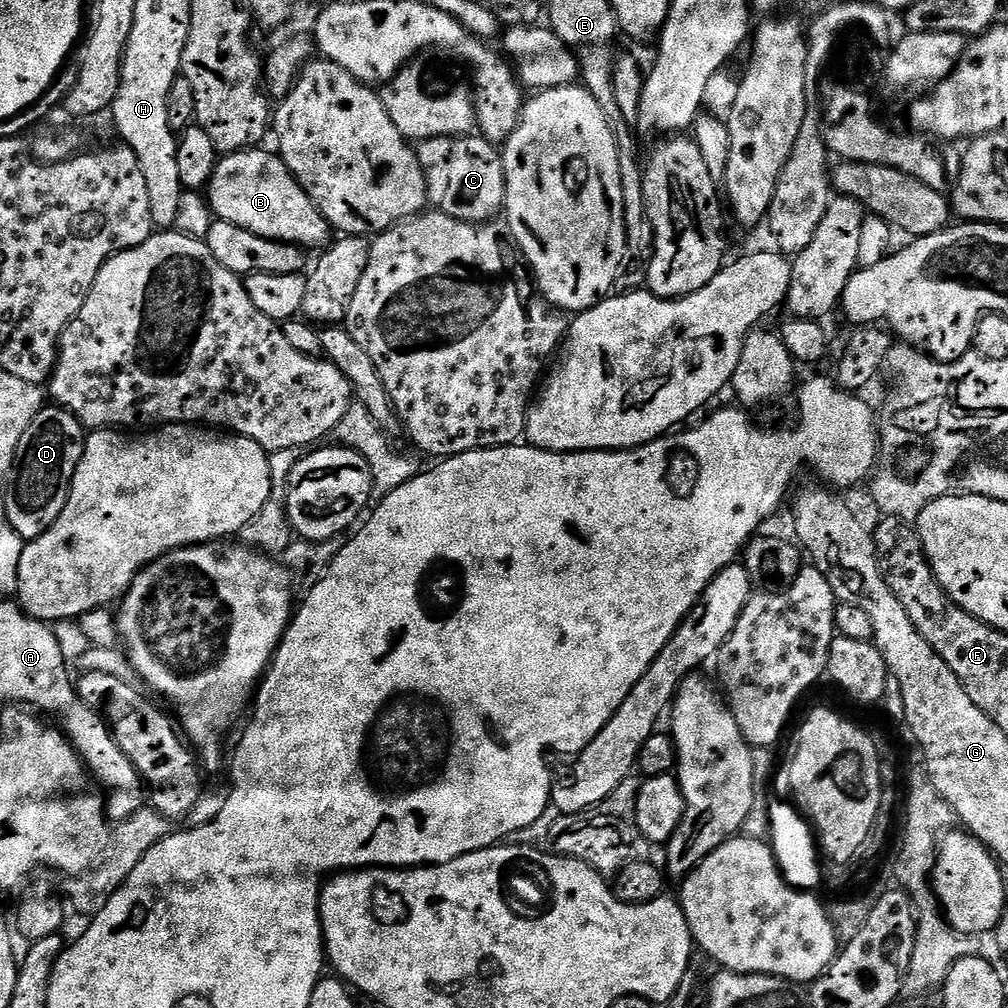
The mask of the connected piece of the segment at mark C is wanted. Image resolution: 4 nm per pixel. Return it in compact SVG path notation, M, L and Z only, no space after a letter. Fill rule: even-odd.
M479 134L443 136L419 141L415 154L424 171L433 209L471 224L483 224L501 215L506 194L506 174L501 149L493 141Z

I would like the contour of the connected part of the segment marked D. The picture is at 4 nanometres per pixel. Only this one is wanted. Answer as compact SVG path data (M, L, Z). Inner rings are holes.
M59 406L41 408L34 422L26 426L26 434L22 434L22 442L18 442L8 489L3 493L6 518L25 542L38 539L58 522L58 514L62 514L74 482L74 470L78 470L82 458L85 439L86 429L79 418Z

